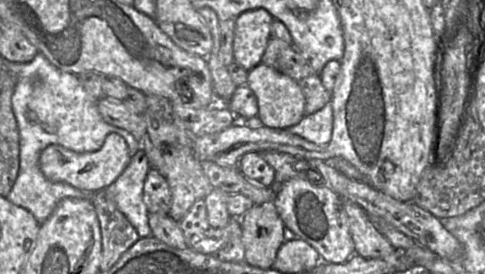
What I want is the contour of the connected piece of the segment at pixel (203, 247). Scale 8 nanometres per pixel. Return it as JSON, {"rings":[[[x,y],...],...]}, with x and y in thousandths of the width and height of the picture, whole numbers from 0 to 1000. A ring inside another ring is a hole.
{"rings":[[[423,726],[406,730],[371,807],[386,898],[425,931],[443,931],[478,850],[495,836],[495,803],[476,792],[460,832],[437,828],[427,799]]]}

